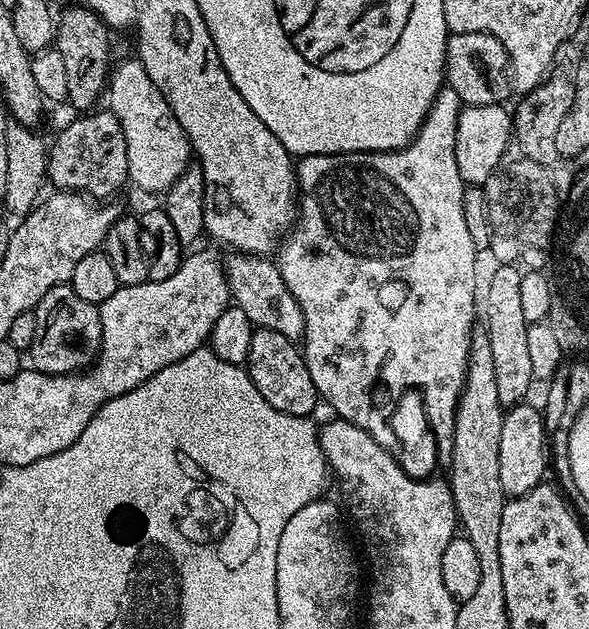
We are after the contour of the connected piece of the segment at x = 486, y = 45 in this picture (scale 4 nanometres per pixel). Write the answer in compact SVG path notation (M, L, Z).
M452 32L448 35L444 70L447 85L458 92L461 103L476 105L478 103L496 102L510 90L510 63L508 49L497 38L486 32Z

